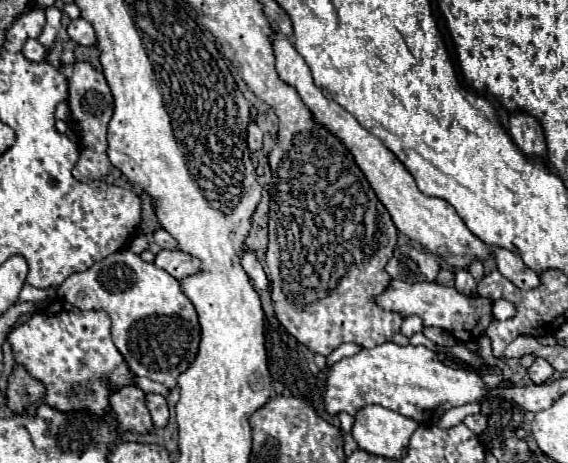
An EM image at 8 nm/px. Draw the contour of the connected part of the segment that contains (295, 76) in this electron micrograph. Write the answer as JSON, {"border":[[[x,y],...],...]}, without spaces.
{"border":[[[277,33],[275,35],[275,41],[273,41],[273,49],[275,49],[275,59],[277,59],[277,73],[279,77],[293,85],[303,103],[309,107],[309,111],[315,115],[315,119],[325,125],[335,137],[339,137],[345,147],[353,153],[355,157],[355,163],[361,167],[361,171],[365,173],[367,181],[371,183],[371,187],[375,189],[377,197],[381,199],[381,203],[387,207],[389,215],[393,217],[399,233],[403,233],[405,237],[421,243],[427,251],[435,253],[435,255],[441,255],[443,259],[447,257],[447,265],[451,267],[469,267],[473,261],[485,261],[491,257],[491,247],[485,245],[479,237],[475,237],[467,225],[463,223],[463,219],[457,215],[457,211],[453,209],[453,205],[449,205],[445,199],[439,199],[439,197],[429,197],[429,195],[423,195],[417,185],[415,185],[415,179],[413,175],[405,169],[405,165],[377,139],[373,137],[371,133],[367,133],[359,121],[349,113],[345,111],[339,103],[335,103],[333,99],[327,99],[321,89],[317,89],[317,85],[313,83],[313,77],[311,77],[311,71],[307,67],[307,63],[303,61],[303,57],[295,51],[295,47],[287,41],[287,37],[283,33]]]}

